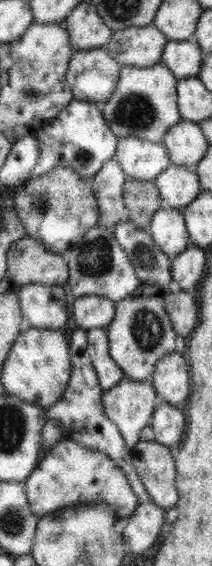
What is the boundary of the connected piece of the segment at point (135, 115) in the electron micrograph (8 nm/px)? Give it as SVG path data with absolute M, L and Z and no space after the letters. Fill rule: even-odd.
M161 63L148 68L122 66L112 97L100 105L101 115L117 138L140 137L162 144L168 127L183 120L177 105L177 81Z

